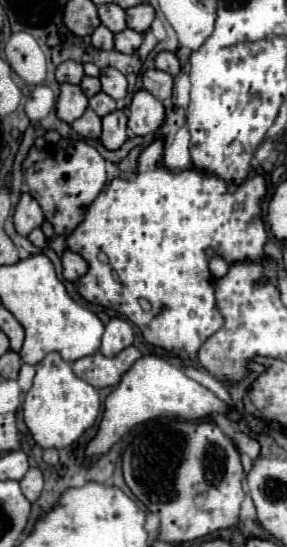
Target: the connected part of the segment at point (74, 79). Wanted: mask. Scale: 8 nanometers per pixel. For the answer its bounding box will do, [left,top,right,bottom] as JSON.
[56,62,84,84]

